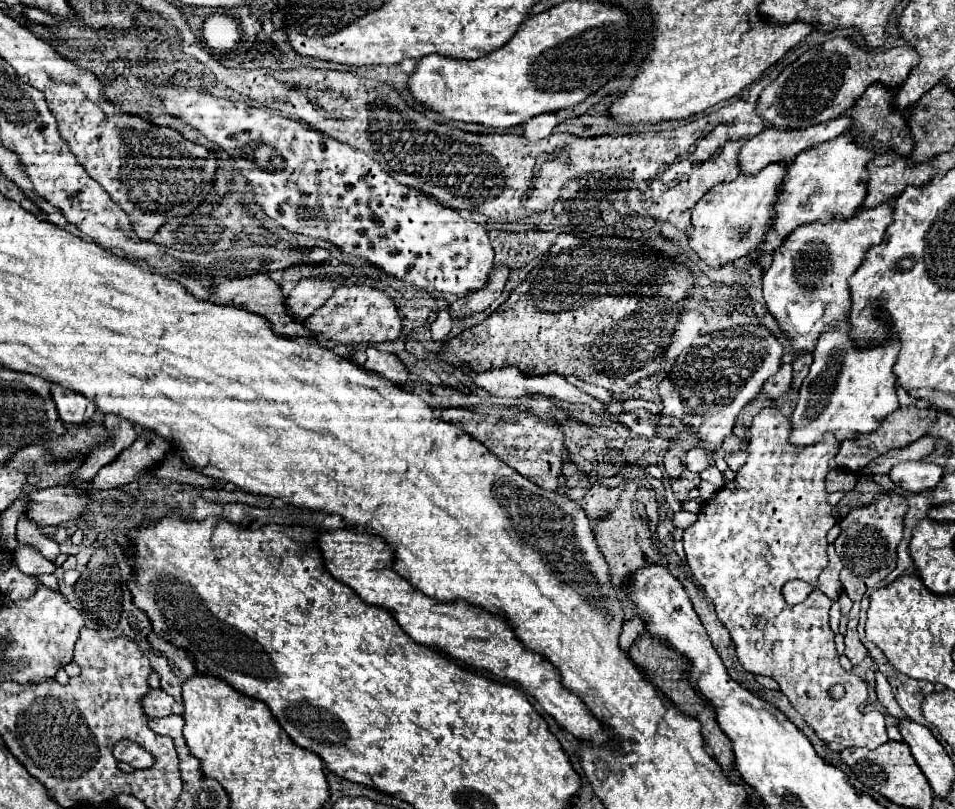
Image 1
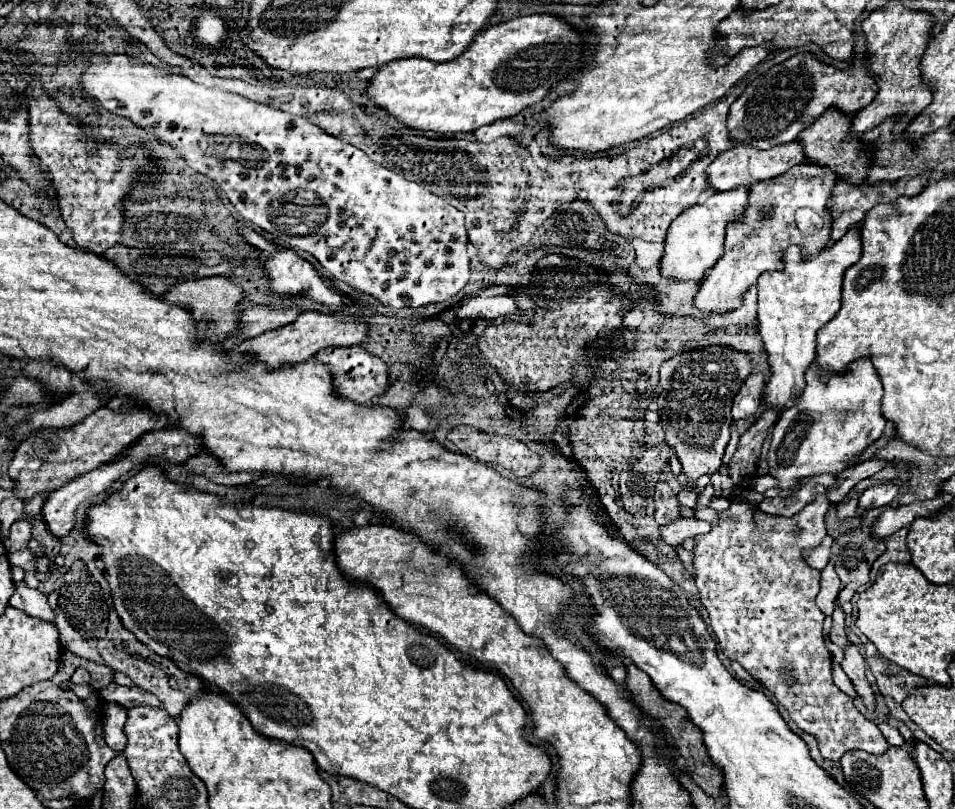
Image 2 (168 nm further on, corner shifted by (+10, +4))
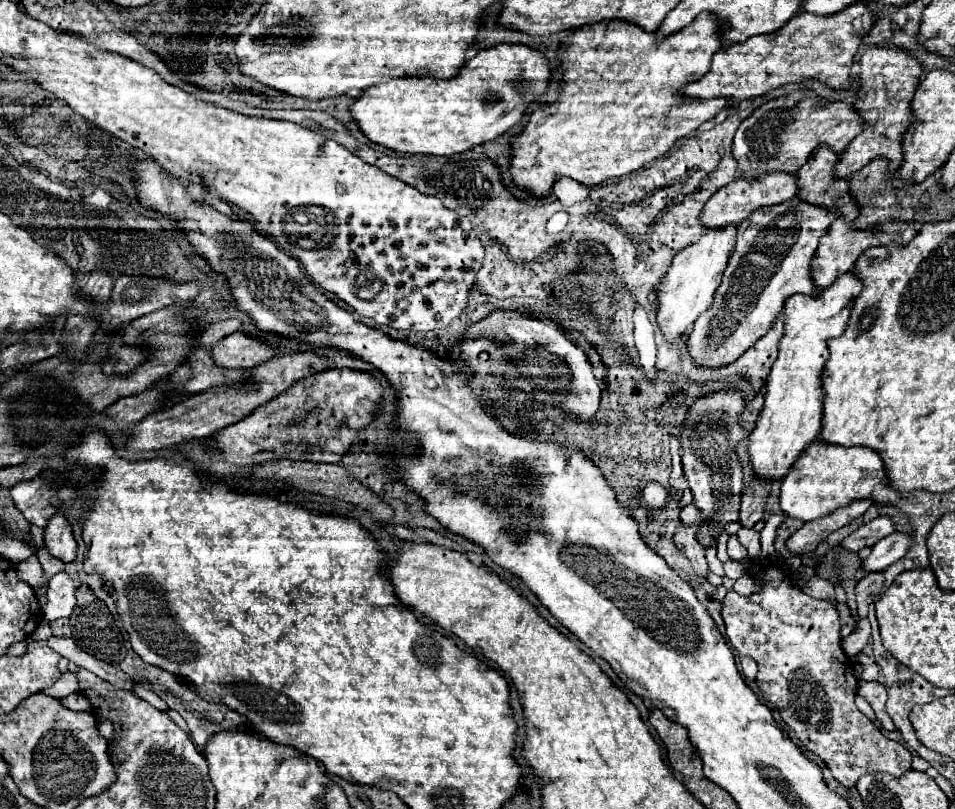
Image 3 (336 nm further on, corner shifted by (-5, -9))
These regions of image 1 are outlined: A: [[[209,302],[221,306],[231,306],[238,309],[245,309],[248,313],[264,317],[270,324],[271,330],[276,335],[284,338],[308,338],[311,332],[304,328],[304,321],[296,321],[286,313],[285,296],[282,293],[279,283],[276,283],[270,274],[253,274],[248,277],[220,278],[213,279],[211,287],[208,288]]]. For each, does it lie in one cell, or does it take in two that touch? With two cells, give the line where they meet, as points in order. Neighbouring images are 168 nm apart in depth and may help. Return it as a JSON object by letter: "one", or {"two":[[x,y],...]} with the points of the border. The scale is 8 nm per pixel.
{"A":"one"}

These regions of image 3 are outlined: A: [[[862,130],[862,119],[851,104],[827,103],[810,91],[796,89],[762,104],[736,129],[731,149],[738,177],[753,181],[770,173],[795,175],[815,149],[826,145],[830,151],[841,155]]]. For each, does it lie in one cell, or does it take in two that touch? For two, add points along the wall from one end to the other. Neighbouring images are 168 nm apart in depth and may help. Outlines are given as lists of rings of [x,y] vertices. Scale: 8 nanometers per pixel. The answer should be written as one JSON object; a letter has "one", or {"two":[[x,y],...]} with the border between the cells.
{"A":"one"}

